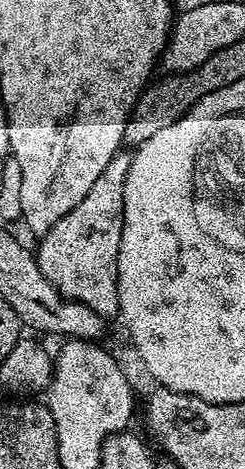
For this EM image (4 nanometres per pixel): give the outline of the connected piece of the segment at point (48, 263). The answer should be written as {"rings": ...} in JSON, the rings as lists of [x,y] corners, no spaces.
{"rings":[[[117,153],[109,160],[85,200],[81,200],[73,212],[61,216],[61,220],[38,239],[39,250],[34,251],[35,263],[49,284],[56,286],[64,298],[73,298],[93,308],[104,320],[114,319],[119,312],[117,252],[125,216],[125,176],[129,176],[132,159],[132,155],[126,153]]]}

